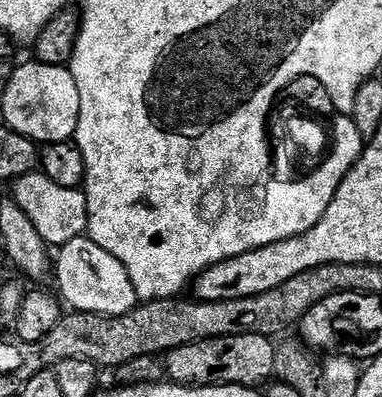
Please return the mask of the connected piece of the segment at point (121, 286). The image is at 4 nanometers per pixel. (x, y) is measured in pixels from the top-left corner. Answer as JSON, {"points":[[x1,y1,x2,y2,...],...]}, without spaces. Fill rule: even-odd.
{"points":[[84,235,62,246,58,253,53,261,53,277,56,282,59,280,57,293,68,310,116,317,135,308,137,298,129,271,125,271,121,259,113,259,105,247,97,247,97,243]]}

